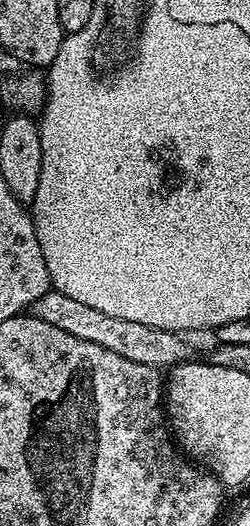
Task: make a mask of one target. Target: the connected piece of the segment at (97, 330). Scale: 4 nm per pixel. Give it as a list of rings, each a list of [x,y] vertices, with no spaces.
[[[52,288],[33,302],[31,314],[43,320],[43,324],[52,324],[62,332],[79,336],[79,340],[91,340],[91,344],[99,344],[99,348],[107,348],[107,352],[116,352],[126,360],[135,360],[135,364],[147,364],[158,372],[168,371],[194,357],[184,333],[151,328],[151,324],[139,324],[136,320],[119,320],[119,316],[107,316],[107,312],[98,312],[96,308],[90,308],[71,296],[63,296],[63,292]]]

